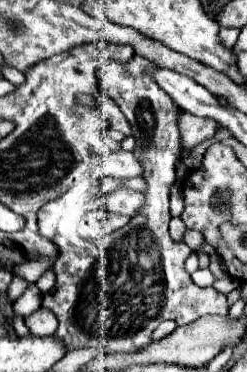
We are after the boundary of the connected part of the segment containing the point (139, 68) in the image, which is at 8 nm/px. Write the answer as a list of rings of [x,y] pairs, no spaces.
[[[133,55],[133,59],[127,65],[107,61],[99,69],[99,83],[105,95],[109,95],[125,113],[127,121],[131,123],[133,137],[137,139],[137,147],[133,155],[143,167],[143,179],[147,183],[145,189],[145,203],[141,211],[137,211],[131,221],[111,233],[109,237],[101,239],[99,245],[93,243],[95,259],[91,255],[91,249],[63,249],[59,255],[59,261],[55,263],[53,271],[57,275],[55,287],[43,295],[43,307],[53,311],[59,327],[55,331],[55,337],[65,343],[67,351],[81,349],[81,347],[99,347],[101,351],[119,351],[119,353],[131,353],[137,349],[145,349],[151,343],[151,333],[153,329],[171,319],[177,325],[187,325],[203,315],[227,315],[227,297],[223,293],[217,293],[213,286],[200,287],[191,281],[191,277],[183,269],[183,261],[191,255],[191,249],[185,243],[175,243],[169,237],[169,193],[171,187],[175,185],[175,165],[181,159],[181,137],[177,129],[177,105],[171,101],[169,95],[145,73],[149,69],[151,61]]]

